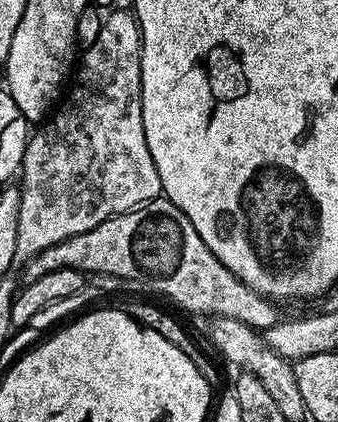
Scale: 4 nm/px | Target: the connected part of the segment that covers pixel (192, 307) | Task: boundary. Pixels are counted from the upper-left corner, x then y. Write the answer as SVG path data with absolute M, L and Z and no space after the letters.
M156 199L127 213L105 219L81 235L73 235L53 247L47 247L22 262L23 285L58 269L78 269L84 275L117 275L128 283L148 285L155 293L168 297L187 313L204 313L207 319L228 317L262 331L281 320L280 306L269 297L253 291L197 235L197 227L172 201Z

